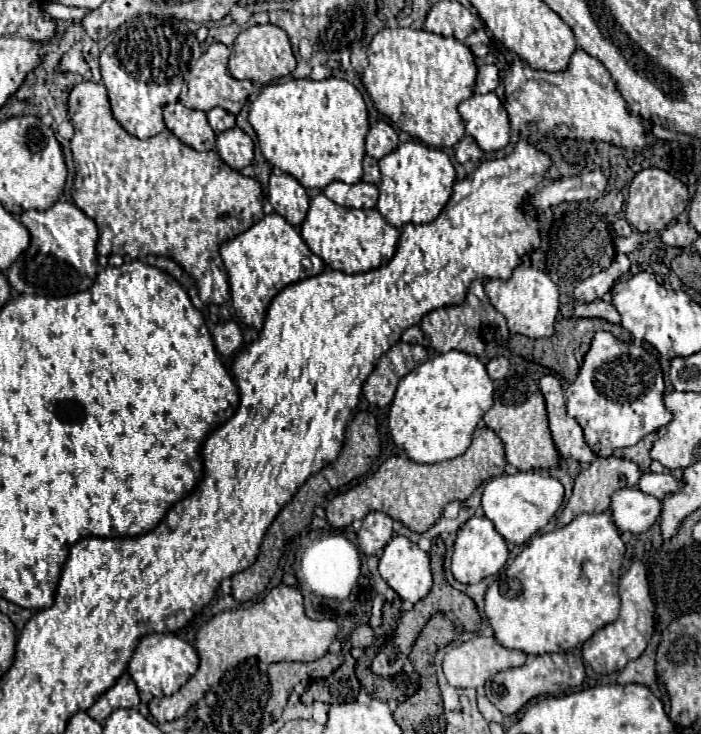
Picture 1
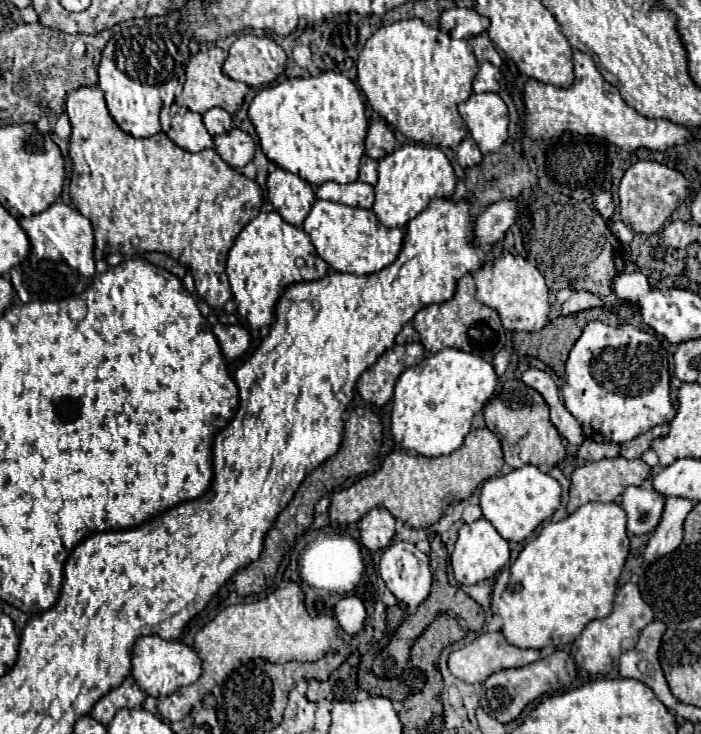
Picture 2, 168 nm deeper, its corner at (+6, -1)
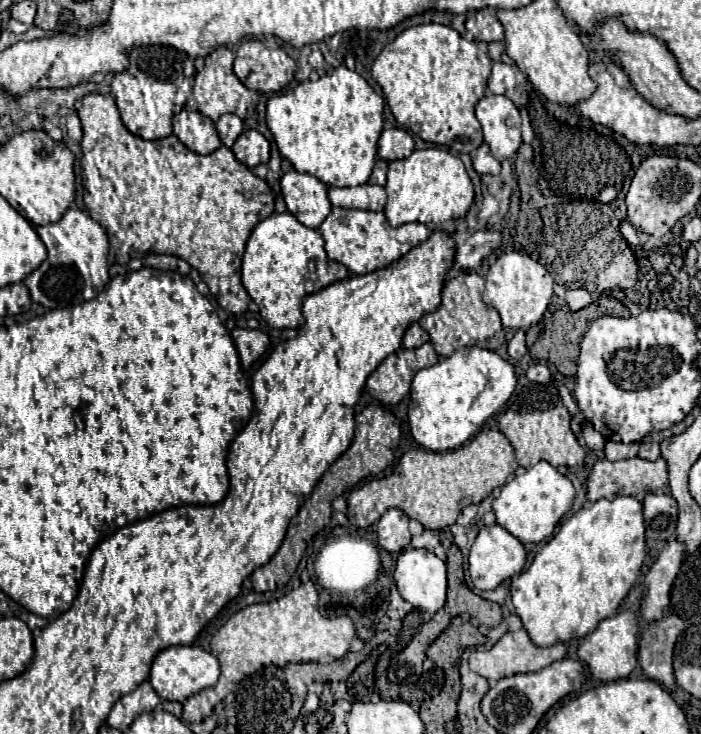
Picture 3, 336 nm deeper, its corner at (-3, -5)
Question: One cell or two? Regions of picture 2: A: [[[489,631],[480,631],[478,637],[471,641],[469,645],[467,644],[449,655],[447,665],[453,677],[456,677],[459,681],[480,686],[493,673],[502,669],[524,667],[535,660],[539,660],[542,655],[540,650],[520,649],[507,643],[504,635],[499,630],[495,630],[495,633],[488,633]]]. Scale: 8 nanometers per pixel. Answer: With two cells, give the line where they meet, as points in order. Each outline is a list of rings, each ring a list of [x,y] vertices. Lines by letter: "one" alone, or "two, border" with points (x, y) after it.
A: one

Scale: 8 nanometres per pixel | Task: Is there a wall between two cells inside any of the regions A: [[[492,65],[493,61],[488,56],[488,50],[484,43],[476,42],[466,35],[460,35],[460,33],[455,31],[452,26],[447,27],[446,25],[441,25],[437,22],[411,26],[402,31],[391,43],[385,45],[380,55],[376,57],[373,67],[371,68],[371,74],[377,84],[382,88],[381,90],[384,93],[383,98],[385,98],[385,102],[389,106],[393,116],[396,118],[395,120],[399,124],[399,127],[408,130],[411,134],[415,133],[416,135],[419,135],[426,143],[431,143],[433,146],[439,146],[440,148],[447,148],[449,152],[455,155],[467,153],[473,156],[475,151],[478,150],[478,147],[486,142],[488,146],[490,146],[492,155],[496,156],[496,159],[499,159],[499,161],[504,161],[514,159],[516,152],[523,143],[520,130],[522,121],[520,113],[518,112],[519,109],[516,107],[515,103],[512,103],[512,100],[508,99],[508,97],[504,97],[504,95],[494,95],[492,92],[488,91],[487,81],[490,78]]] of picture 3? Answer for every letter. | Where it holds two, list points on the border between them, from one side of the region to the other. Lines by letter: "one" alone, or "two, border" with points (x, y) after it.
A: two, border (487, 90), (474, 106), (474, 114), (480, 123), (484, 142)

